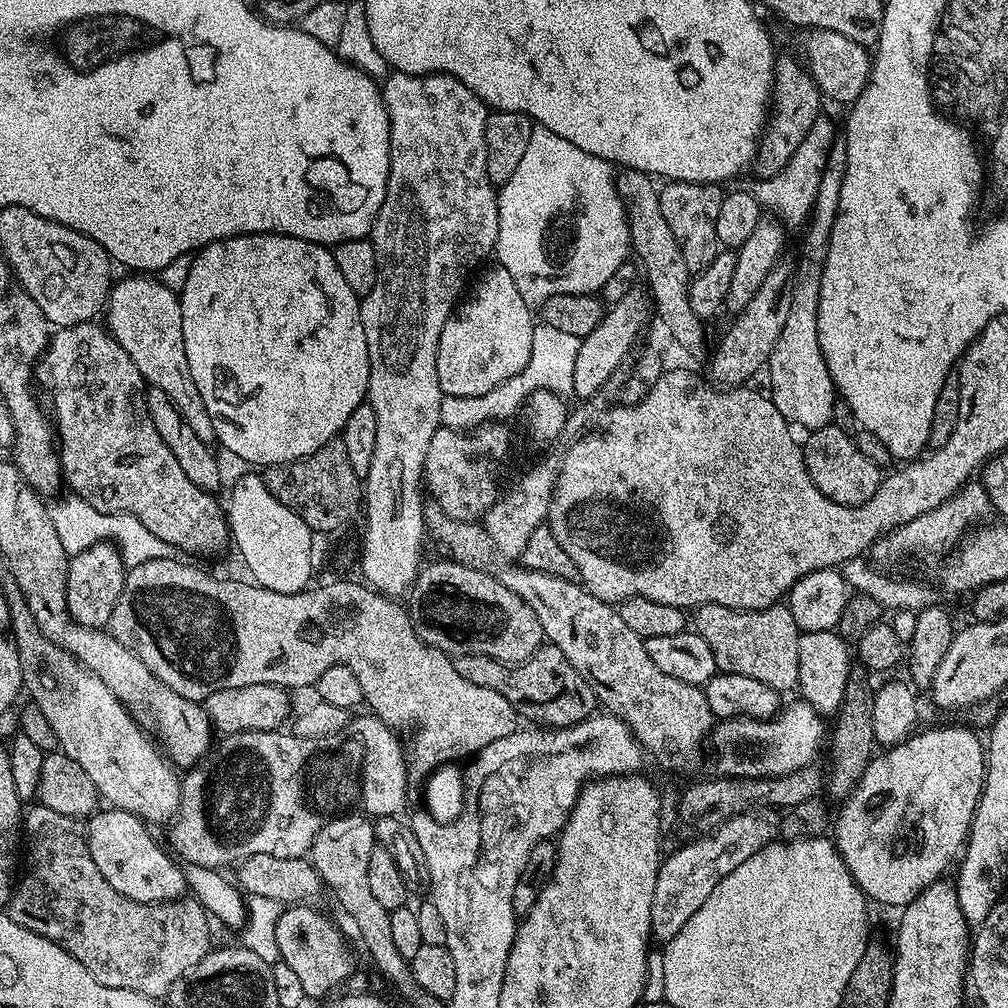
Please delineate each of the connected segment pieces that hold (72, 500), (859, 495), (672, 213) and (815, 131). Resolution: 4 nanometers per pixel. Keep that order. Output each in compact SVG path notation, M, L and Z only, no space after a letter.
M65 495L65 500L60 500L49 507L48 513L54 522L54 530L58 530L58 538L62 542L62 550L68 552L69 557L77 556L82 550L86 550L95 544L111 542L120 549L120 557L123 558L128 568L138 566L142 562L150 562L158 558L175 560L178 556L178 549L170 546L170 542L162 542L162 538L150 534L142 522L133 516L123 514L115 516L102 510L94 510L86 501L79 496Z
M833 422L807 433L808 441L805 439L802 444L804 465L810 478L814 478L814 486L818 486L826 498L856 508L859 504L865 504L874 490L878 490L882 468L866 458L863 447L856 445L839 426L839 423Z
M673 180L663 186L665 188L659 189L662 218L666 218L671 232L674 233L678 250L682 250L682 258L689 273L695 274L706 270L706 266L714 262L718 251L718 206L722 206L724 192L714 184L691 184L681 180Z
M821 114L817 117L784 169L772 179L760 178L756 180L756 185L751 185L752 197L760 203L761 209L768 211L769 208L772 211L769 213L772 213L785 229L799 229L812 215L814 198L818 194L819 184L822 183L822 170L826 170L826 158L830 158L830 150L838 138L838 124L827 120L826 116Z

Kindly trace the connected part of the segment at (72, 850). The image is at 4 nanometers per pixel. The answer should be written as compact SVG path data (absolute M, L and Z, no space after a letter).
M37 803L35 807L29 812L27 809L22 816L22 836L26 848L28 844L28 861L25 864L23 861L22 875L6 909L8 915L18 922L18 926L26 926L26 930L62 946L62 950L78 958L102 986L134 990L153 998L167 997L174 982L178 982L182 974L194 970L210 951L208 943L212 936L208 933L208 912L195 898L143 904L134 902L134 898L126 898L126 894L118 894L118 890L102 878L102 870L94 866L94 858L90 858L85 825L77 817L58 814L58 810L50 810L45 804Z

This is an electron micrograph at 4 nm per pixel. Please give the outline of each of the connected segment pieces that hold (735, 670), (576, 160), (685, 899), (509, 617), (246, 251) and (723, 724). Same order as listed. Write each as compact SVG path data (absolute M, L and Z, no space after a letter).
M777 602L771 608L759 610L701 604L695 609L694 616L694 631L706 638L706 646L710 646L719 671L754 678L781 694L787 694L799 685L798 642L801 630L794 622L794 614L790 614L783 603Z
M539 126L533 127L530 142L522 154L522 162L518 162L518 170L514 170L513 176L505 184L499 185L496 201L498 202L498 242L494 249L494 256L500 259L497 260L499 267L505 268L510 274L510 278L514 278L514 286L518 286L518 294L522 294L522 298L529 306L544 304L546 298L550 298L554 294L599 293L606 278L610 278L610 274L614 274L614 270L621 268L629 259L632 239L628 229L628 214L624 211L624 200L620 196L618 176L614 171L614 165L594 154L578 150L578 146L574 146L574 142L570 142L566 138L558 138L558 134L554 134L554 130L546 130Z
M750 808L722 822L699 839L692 838L689 844L682 845L677 852L669 856L667 853L656 875L654 898L650 906L652 936L660 939L660 942L674 938L674 934L682 930L694 910L698 910L698 906L710 898L714 886L718 886L718 882L722 882L730 870L738 870L746 858L758 854L758 850L762 850L765 844L777 839L781 817L781 813L774 808Z
M451 558L443 559L429 568L428 565L421 567L420 575L413 582L406 600L408 617L418 638L453 658L462 654L482 654L511 665L529 660L545 643L544 631L534 610L530 610L530 606L522 602L514 590L506 590L499 578L493 573L491 576L491 571L471 568Z
M275 234L227 236L224 240L207 244L193 255L189 277L178 295L182 310L182 338L186 362L190 362L190 375L194 378L194 386L198 386L198 394L202 394L202 402L206 402L206 410L212 416L218 444L230 455L237 456L248 464L260 464L259 466L285 464L309 456L314 454L314 450L326 446L326 442L337 439L343 433L346 418L354 414L358 405L365 403L370 382L370 358L366 346L366 330L360 317L361 297L350 290L346 278L342 278L338 270L338 262L334 262L332 252L325 245Z
M803 698L797 704L785 703L771 720L755 720L749 716L733 716L730 720L719 721L710 733L710 748L716 755L715 771L721 776L745 776L762 778L763 776L785 776L794 770L802 770L813 763L820 752L820 743L826 740L826 720L810 707Z

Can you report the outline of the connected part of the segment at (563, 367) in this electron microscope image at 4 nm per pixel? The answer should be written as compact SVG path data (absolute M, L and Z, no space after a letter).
M543 322L536 324L534 342L530 346L530 362L514 378L506 378L502 386L494 386L494 390L486 390L486 394L470 394L469 396L445 396L440 398L440 422L443 427L459 432L468 432L483 424L504 422L521 411L528 403L533 392L554 392L557 396L567 397L574 393L574 361L578 358L581 337L566 334L554 326L546 326Z

